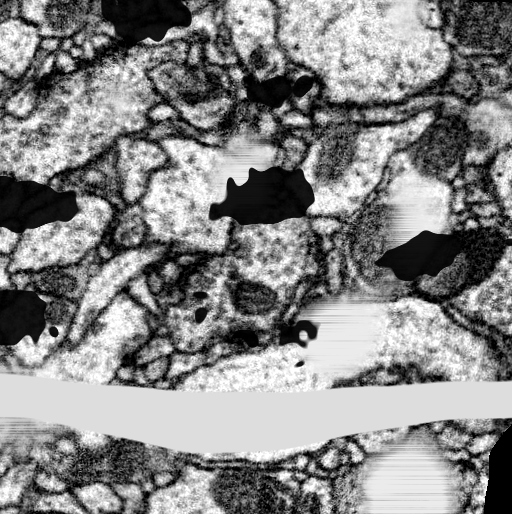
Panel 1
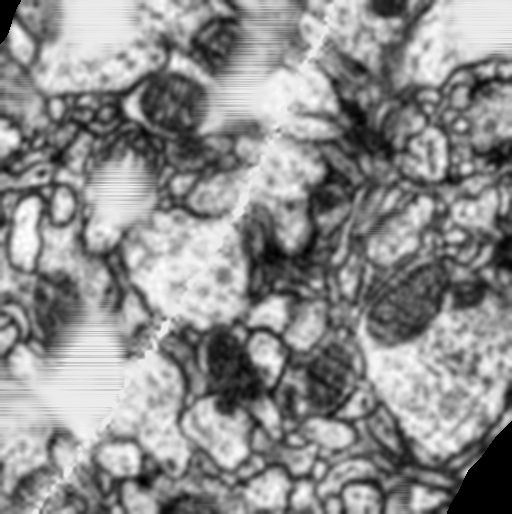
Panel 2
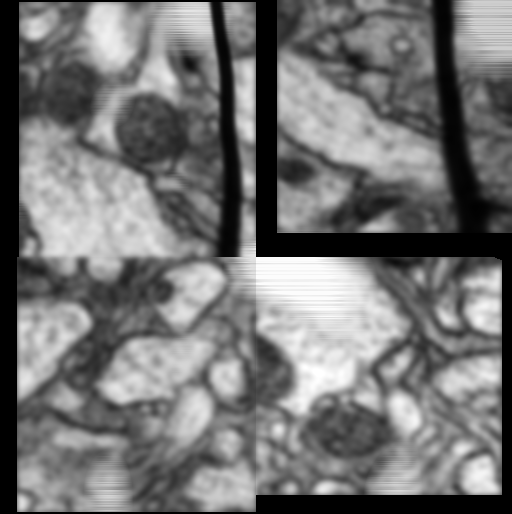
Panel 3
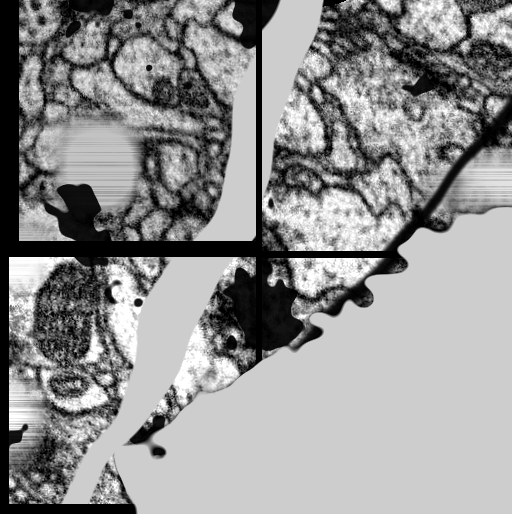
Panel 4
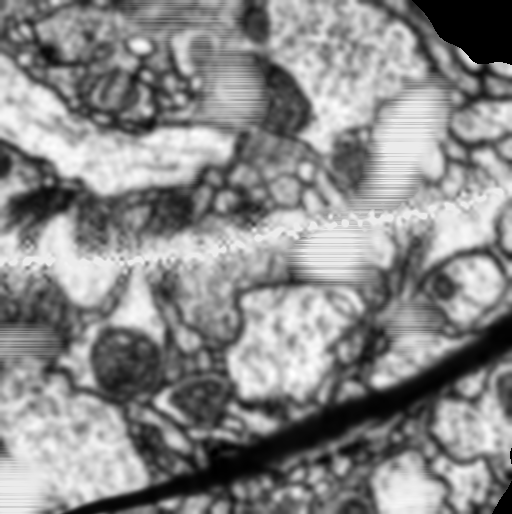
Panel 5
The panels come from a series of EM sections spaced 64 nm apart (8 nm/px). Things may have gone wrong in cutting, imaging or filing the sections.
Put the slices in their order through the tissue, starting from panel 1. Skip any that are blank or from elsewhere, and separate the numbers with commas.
1, 4, 5, 3, 2

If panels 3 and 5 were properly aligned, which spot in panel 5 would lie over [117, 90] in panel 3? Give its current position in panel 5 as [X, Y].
[95, 318]

